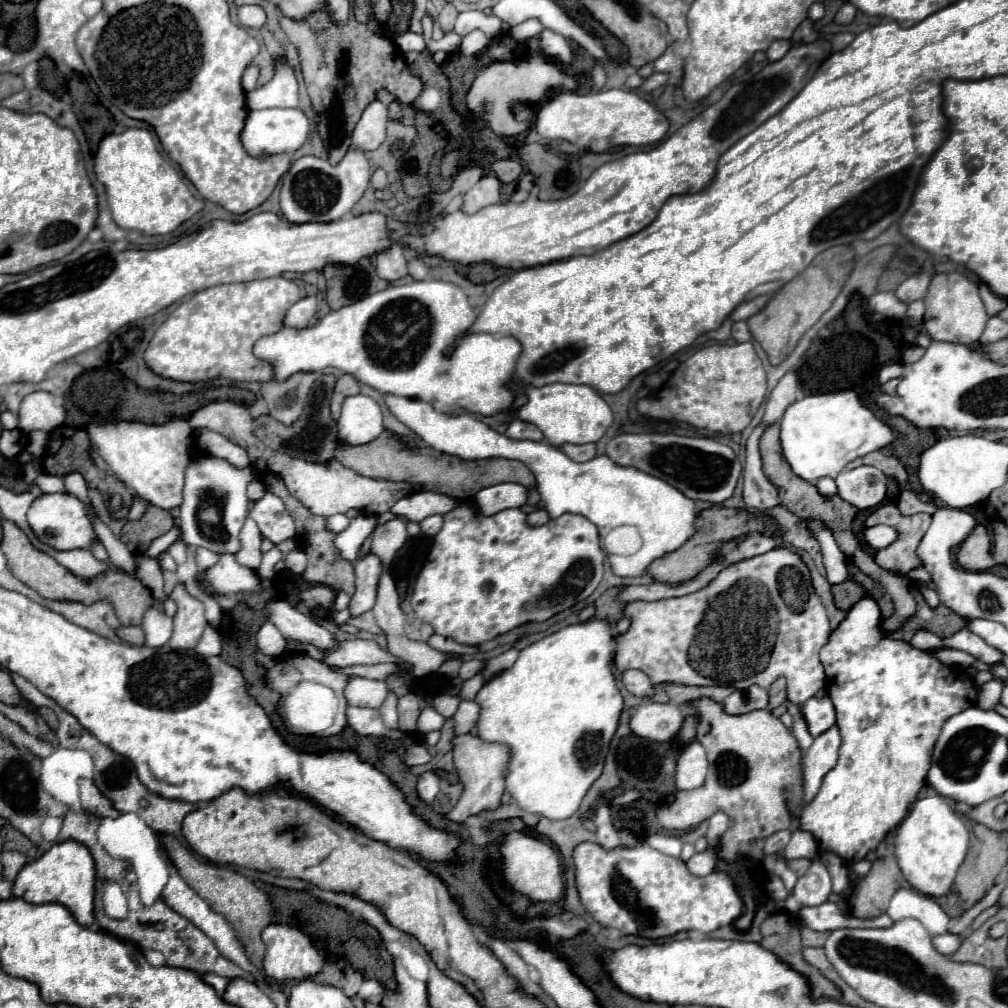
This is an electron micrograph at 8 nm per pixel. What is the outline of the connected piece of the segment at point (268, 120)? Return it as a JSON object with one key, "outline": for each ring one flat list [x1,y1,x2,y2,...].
{"outline":[[269,108,269,110,251,110,245,120,245,132,241,136,243,146,251,156,269,156,281,152,293,152,301,148,309,134,309,120,301,110,289,108]]}

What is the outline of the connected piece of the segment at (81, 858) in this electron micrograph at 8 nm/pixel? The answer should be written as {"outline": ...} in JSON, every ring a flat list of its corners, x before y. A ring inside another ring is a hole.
{"outline":[[73,840,53,844,41,858,25,864,13,882,13,896,33,904,55,902,65,906,79,924,93,926,93,890,95,890,95,864,89,850]]}

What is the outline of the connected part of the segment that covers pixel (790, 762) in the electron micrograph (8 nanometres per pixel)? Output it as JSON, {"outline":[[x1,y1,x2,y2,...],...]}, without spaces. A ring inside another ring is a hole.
{"outline":[[697,698,687,702,685,712,699,720,695,740,707,750,709,772,703,786,667,796,657,808,657,824,665,830,687,832,719,808,733,822,721,842,719,858,729,862,739,856,761,858,763,840,773,832,790,828,787,806,793,814,801,806,801,752,795,738,769,710,733,716,715,700]]}

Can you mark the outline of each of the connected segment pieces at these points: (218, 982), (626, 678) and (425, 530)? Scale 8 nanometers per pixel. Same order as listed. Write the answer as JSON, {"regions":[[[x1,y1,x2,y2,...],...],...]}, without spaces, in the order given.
{"regions":[[[205,974,203,980,205,980,207,984,211,984,211,986,217,990,219,996,221,996,221,994,227,990,227,986,229,986,229,980,223,978,223,976,217,976,217,974]],[[625,670,621,674,623,686,635,696,653,696,653,684,641,670]],[[435,514,435,516,429,516,425,518,419,526,421,526,421,534,425,536,435,536,439,530,441,530,441,524,443,524,443,516]]]}

